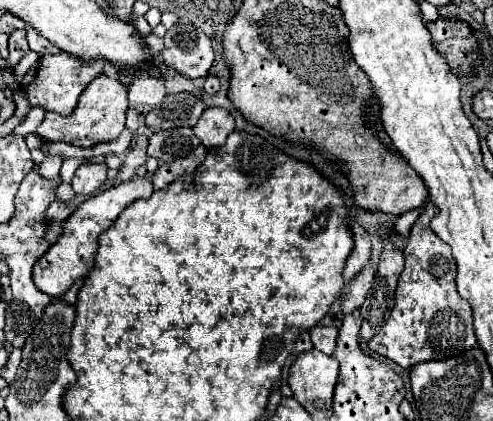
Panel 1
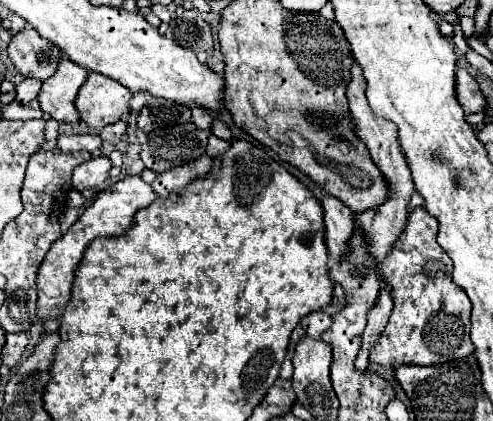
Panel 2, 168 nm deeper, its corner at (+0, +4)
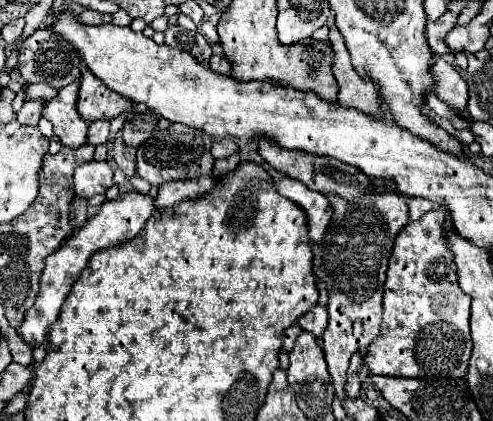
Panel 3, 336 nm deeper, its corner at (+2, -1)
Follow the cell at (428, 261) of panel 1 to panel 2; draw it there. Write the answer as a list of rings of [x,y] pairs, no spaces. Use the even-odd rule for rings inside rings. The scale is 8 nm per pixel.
[[[418,206],[410,212],[408,224],[382,264],[382,276],[392,286],[394,308],[378,340],[370,348],[370,360],[382,366],[418,364],[432,366],[448,360],[466,358],[474,352],[470,340],[470,300],[462,288],[452,282],[450,256],[436,242],[438,222]]]

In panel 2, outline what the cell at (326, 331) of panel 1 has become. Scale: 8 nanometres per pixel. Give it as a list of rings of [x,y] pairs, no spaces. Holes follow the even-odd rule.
[[[314,312],[314,314],[310,314],[310,316],[304,316],[300,324],[302,324],[302,328],[306,330],[306,334],[308,334],[310,338],[320,338],[322,332],[330,328],[332,318],[330,318],[328,314],[324,314],[324,312]]]

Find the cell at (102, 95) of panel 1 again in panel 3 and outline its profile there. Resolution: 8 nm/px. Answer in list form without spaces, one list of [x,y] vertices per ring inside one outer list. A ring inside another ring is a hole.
[[[82,67],[78,113],[86,119],[86,123],[96,119],[112,119],[130,109],[132,101],[128,101],[122,95],[116,95],[96,75],[92,75],[86,67]]]

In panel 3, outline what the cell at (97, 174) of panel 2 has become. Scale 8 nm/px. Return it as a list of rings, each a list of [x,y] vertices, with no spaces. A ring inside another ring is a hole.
[[[90,161],[76,169],[74,173],[74,191],[78,197],[90,199],[92,195],[104,193],[114,185],[112,167],[106,161]]]

